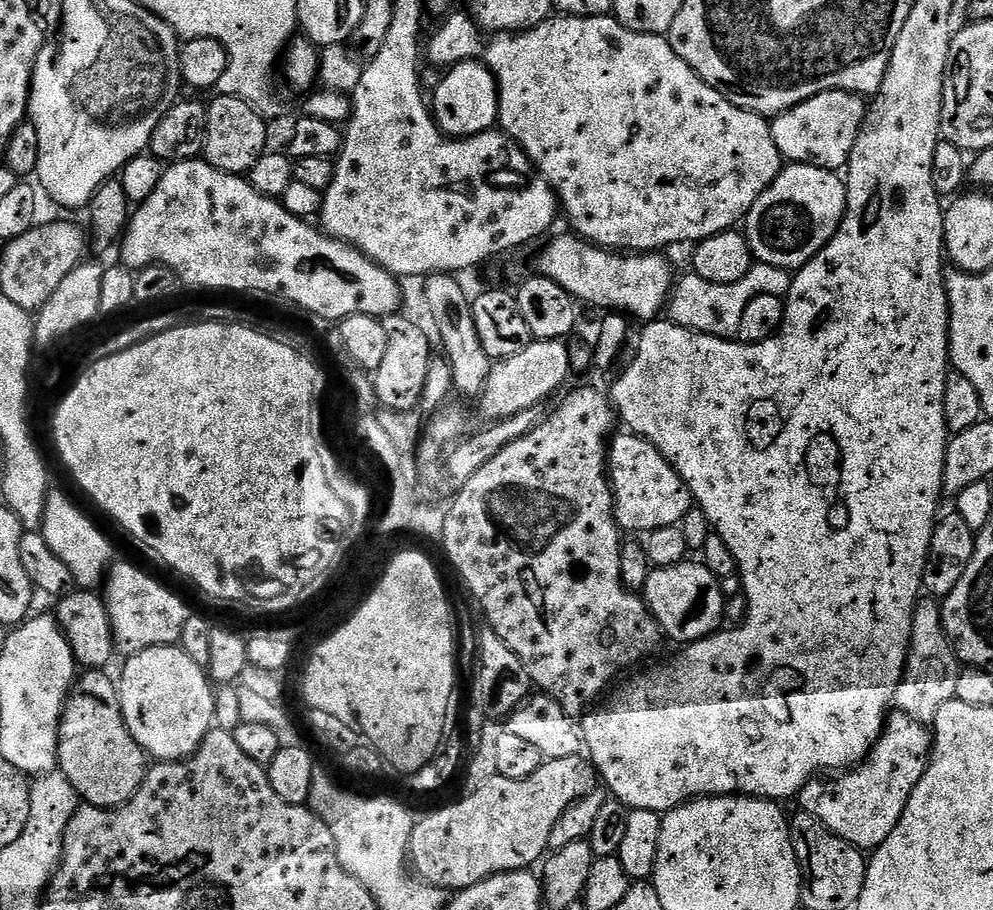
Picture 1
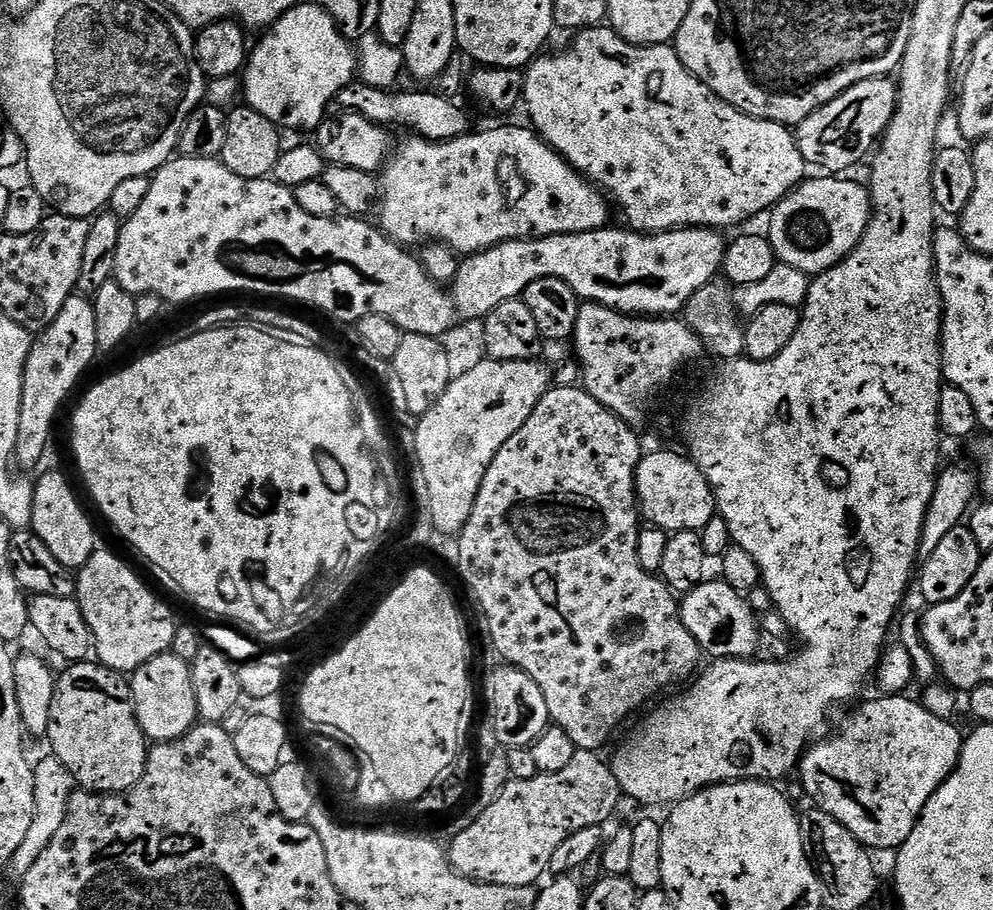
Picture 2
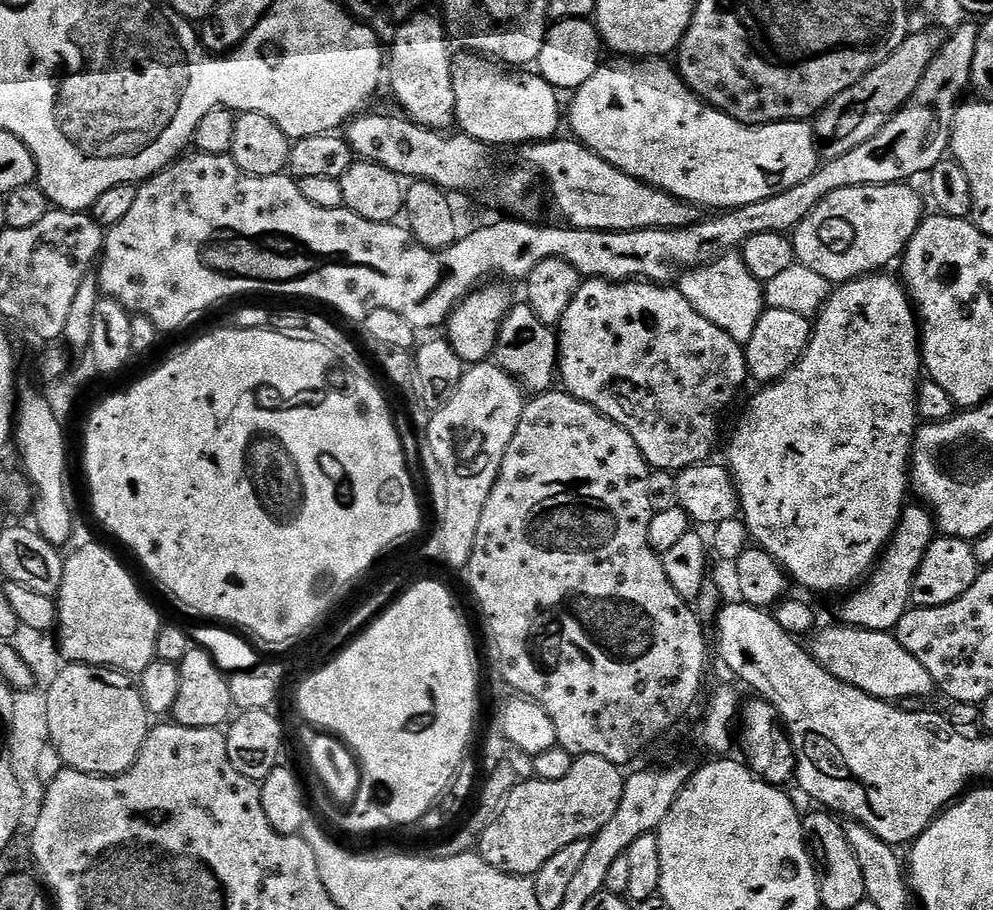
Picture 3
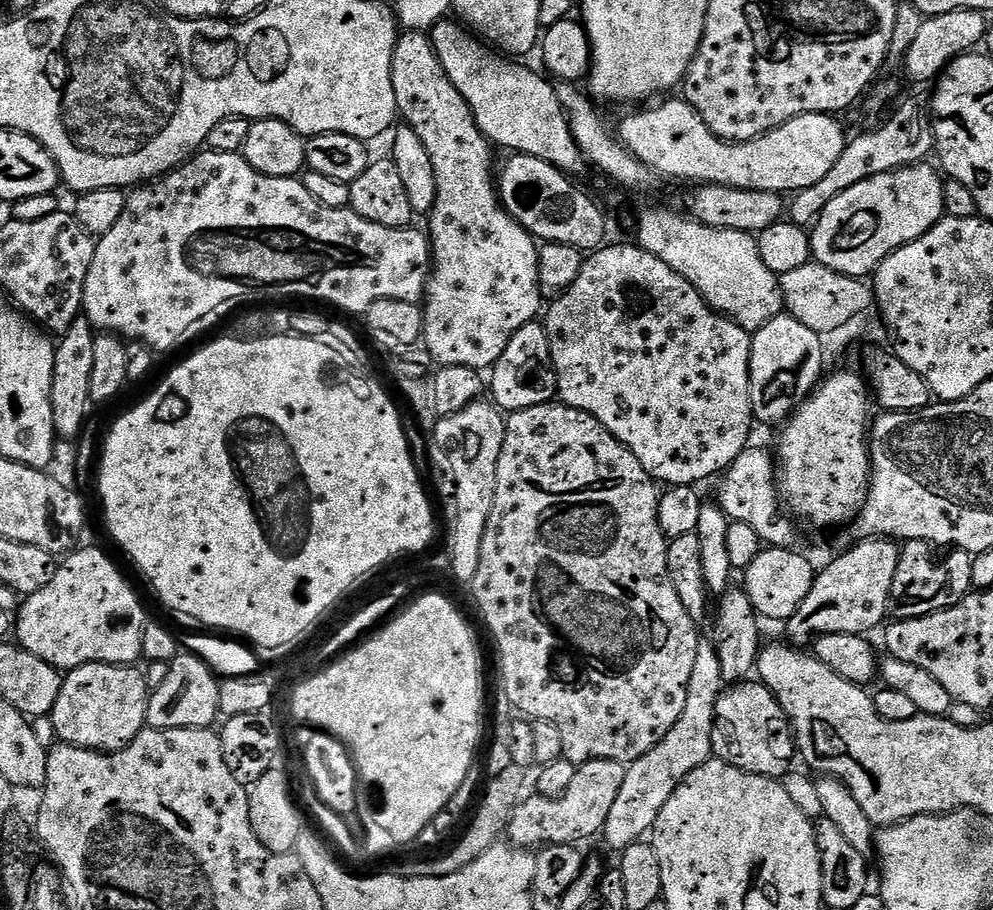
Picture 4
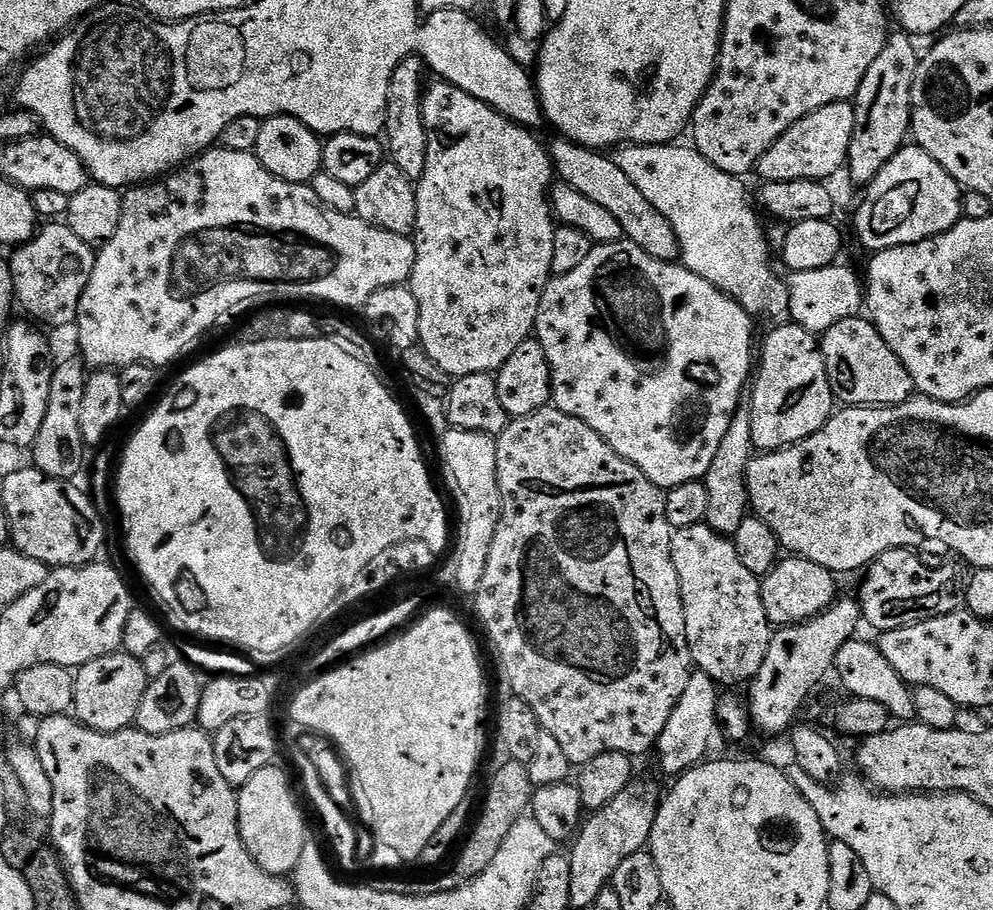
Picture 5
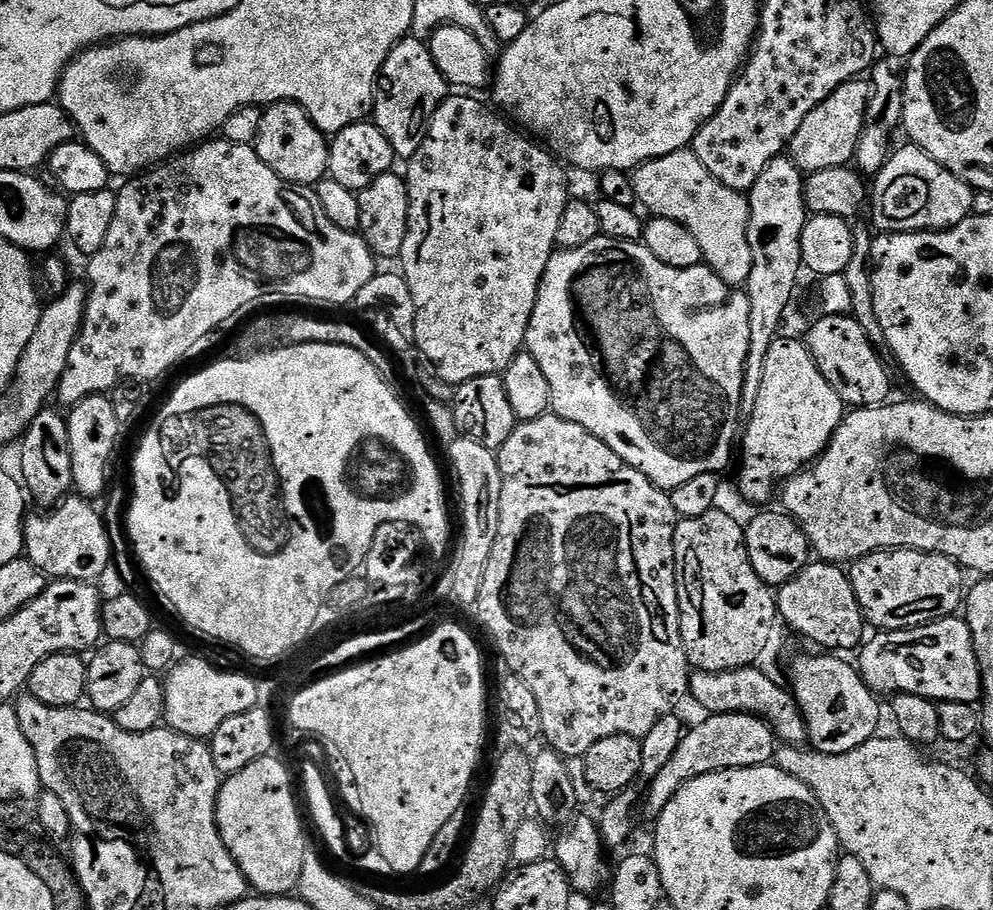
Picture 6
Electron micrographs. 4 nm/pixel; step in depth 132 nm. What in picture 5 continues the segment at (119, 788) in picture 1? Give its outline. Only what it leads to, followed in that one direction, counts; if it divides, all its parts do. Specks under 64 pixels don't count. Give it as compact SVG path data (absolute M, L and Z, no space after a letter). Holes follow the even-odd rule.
M123 650L111 652L108 656L94 658L94 662L86 662L75 673L75 677L72 712L80 723L99 732L120 732L123 728L135 725L138 706L142 706L142 694L146 694L149 682L141 657L131 656Z

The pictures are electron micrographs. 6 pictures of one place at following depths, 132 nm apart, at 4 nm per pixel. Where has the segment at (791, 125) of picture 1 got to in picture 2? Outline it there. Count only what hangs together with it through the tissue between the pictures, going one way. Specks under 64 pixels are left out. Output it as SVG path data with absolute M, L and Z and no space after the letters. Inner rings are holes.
M891 75L875 76L850 86L842 95L814 110L814 114L807 116L794 132L805 165L812 167L813 164L820 168L816 170L828 174L844 174L866 152L871 153L892 121L897 87L897 81Z

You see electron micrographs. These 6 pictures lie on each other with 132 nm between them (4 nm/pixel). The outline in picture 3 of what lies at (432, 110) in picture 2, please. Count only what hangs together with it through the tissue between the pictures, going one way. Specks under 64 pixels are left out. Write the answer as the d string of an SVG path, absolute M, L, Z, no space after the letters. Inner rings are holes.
M479 54L460 55L464 56L452 57L452 81L456 124L463 135L489 146L523 146L551 140L559 133L556 131L560 124L562 128L560 96L543 77L532 70L505 70Z

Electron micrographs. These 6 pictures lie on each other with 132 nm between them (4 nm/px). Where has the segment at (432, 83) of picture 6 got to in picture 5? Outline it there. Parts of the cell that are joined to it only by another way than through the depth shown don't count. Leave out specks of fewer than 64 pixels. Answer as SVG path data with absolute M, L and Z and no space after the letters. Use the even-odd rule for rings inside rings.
M413 54L404 59L394 70L388 87L388 117L384 123L386 129L386 152L391 163L406 174L406 178L413 182L419 182L426 170L426 150L428 139L426 138L426 126L422 118L422 106L420 101L426 88L426 65L419 56Z

